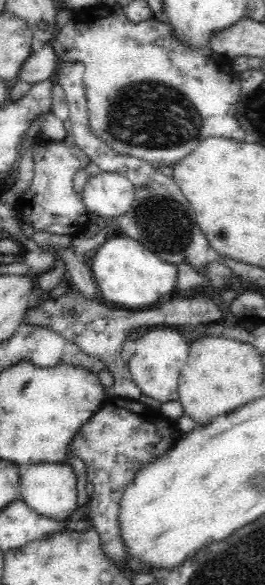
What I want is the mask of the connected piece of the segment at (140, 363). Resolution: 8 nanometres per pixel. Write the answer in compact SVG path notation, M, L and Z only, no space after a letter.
M152 327L136 341L136 350L128 359L128 369L135 384L145 396L160 402L178 400L178 378L188 359L190 343L178 327Z

